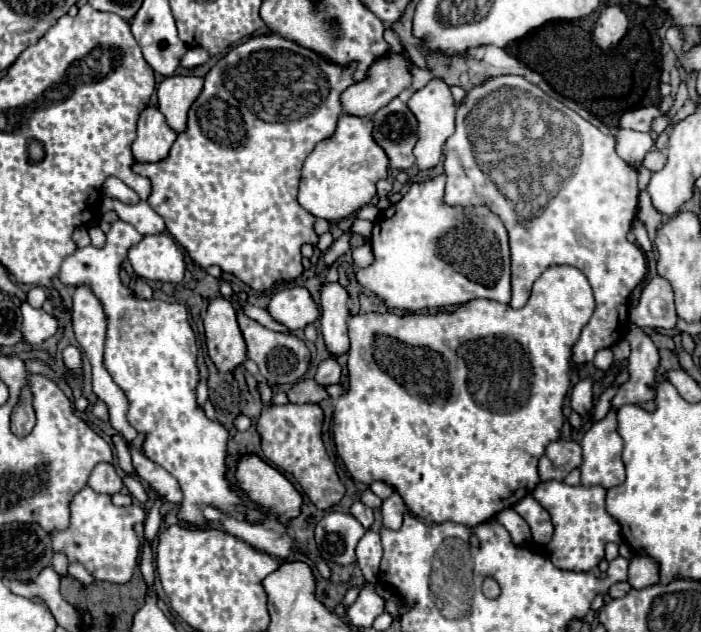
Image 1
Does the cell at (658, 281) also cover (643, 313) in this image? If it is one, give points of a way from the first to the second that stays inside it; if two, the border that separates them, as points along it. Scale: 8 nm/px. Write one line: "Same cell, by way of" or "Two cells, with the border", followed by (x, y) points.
Same cell, by way of (643, 300)

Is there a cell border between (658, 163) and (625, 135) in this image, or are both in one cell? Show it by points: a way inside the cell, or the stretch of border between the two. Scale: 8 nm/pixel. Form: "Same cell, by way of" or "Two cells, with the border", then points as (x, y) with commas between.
Two cells, with the border (642, 165), (642, 162), (644, 161), (646, 154), (648, 154), (648, 152), (650, 152), (650, 150), (654, 148)

